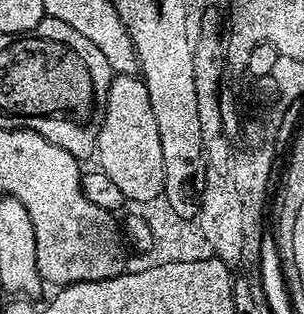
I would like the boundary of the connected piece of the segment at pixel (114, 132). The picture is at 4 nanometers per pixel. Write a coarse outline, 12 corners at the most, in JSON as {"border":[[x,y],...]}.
{"border":[[142,77],[111,79],[98,169],[124,199],[163,193],[161,136]]}

